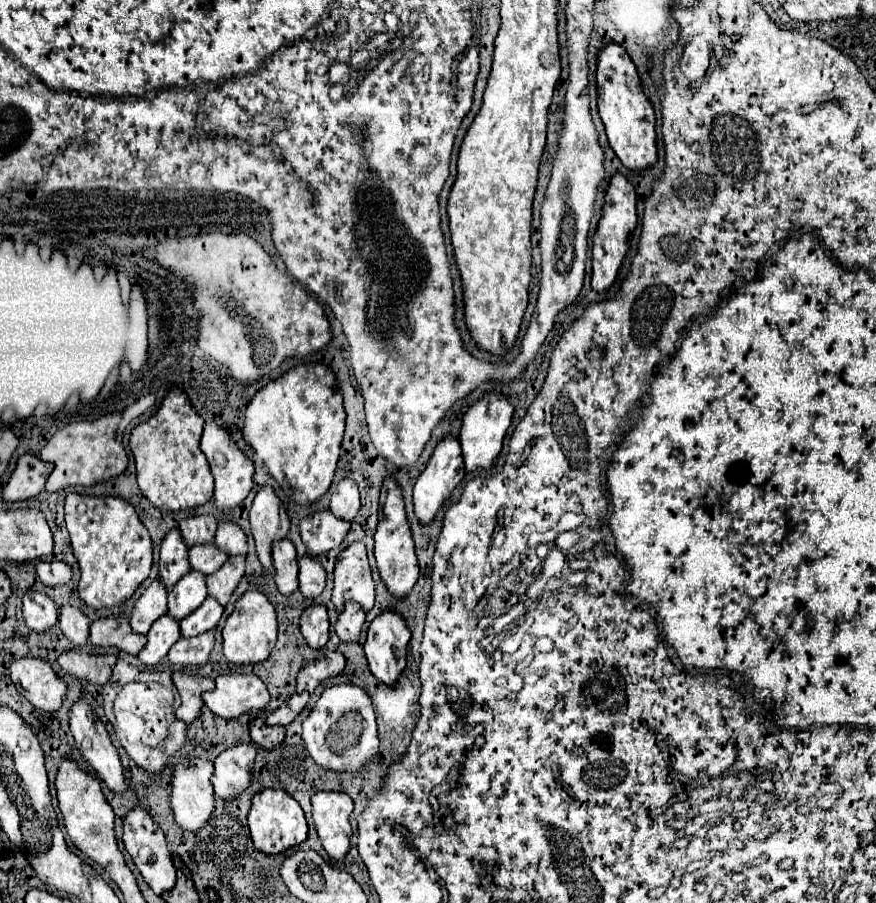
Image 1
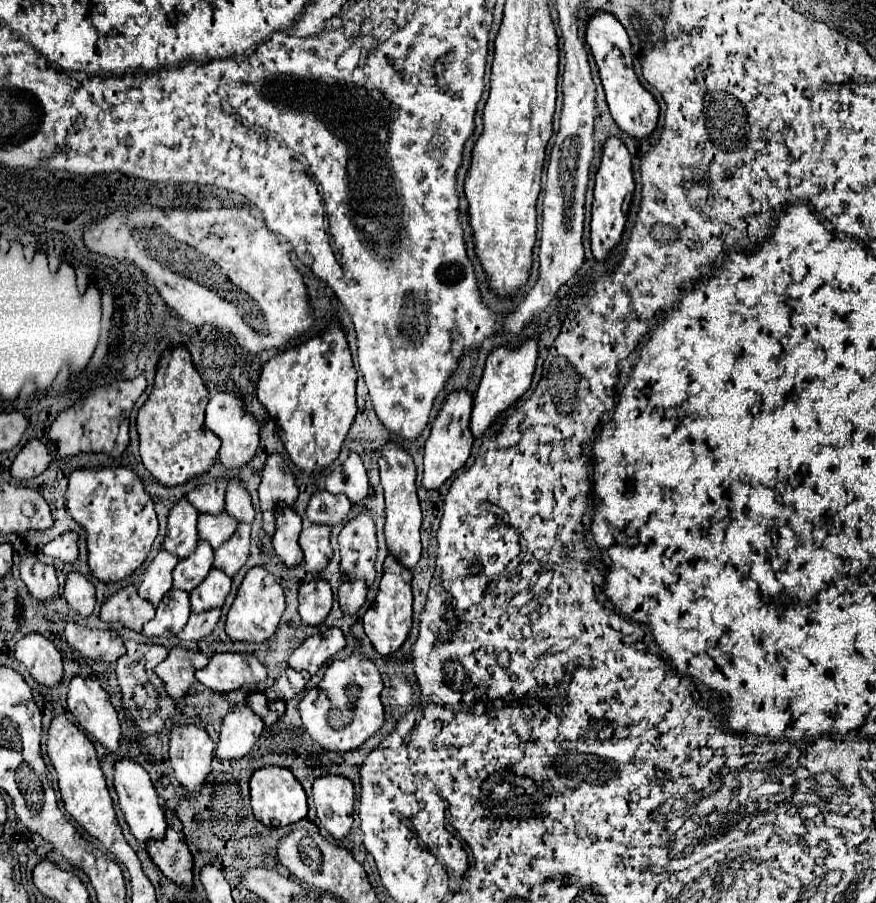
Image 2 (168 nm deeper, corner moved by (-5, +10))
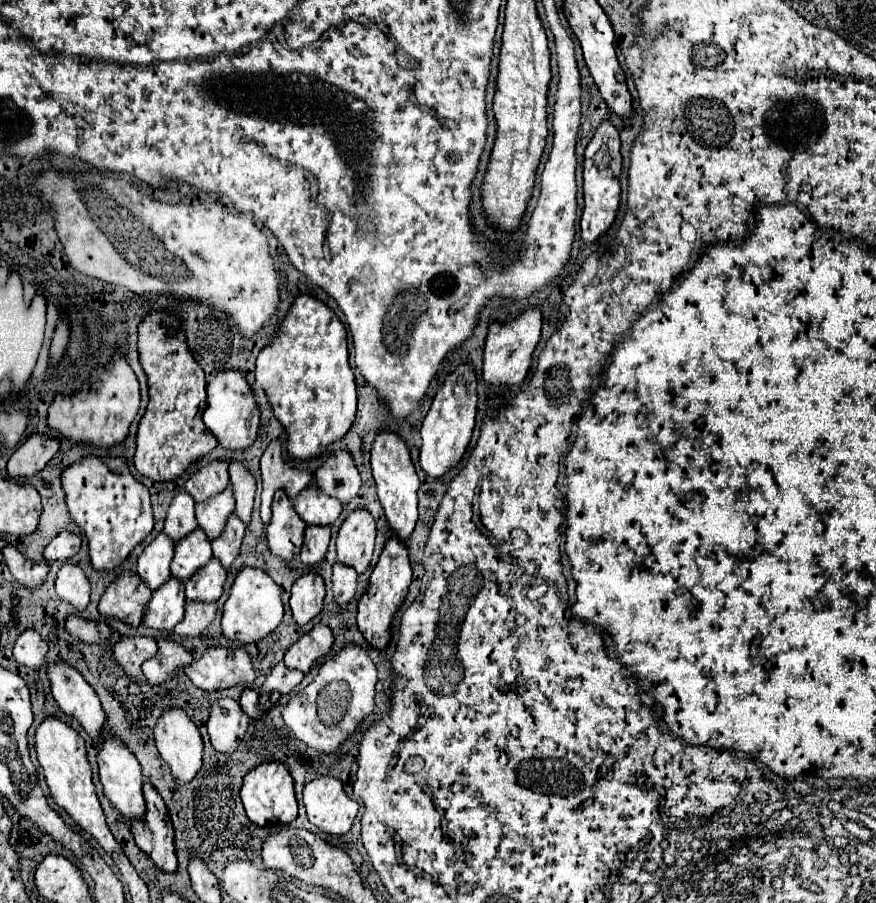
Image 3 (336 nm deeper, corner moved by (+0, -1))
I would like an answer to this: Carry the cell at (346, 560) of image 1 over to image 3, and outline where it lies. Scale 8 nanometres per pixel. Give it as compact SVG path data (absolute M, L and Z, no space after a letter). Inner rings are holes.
M356 509L350 517L342 523L336 547L338 547L338 561L346 563L356 569L356 573L364 573L370 565L372 551L374 551L374 537L376 537L376 521L366 509Z

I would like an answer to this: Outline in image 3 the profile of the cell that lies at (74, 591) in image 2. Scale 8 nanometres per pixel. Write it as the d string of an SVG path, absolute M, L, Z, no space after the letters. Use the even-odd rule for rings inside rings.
M64 565L56 577L56 595L82 613L90 601L90 583L84 571L74 565Z

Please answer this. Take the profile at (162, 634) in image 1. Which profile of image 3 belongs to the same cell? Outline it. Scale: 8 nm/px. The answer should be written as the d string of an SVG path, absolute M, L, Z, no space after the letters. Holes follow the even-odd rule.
M172 577L166 585L152 593L142 625L156 631L172 631L182 621L184 605L184 585Z

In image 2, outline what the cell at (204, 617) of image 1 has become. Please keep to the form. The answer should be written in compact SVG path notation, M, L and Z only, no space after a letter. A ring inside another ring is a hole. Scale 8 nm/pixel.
M211 568L207 578L199 586L195 586L189 594L191 596L191 610L203 612L207 608L223 606L229 590L231 590L231 578L223 570Z

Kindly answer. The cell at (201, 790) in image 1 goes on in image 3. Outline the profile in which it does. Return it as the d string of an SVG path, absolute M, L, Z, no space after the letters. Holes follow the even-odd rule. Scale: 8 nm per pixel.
M182 709L162 713L154 727L156 747L180 783L190 783L202 767L202 737Z

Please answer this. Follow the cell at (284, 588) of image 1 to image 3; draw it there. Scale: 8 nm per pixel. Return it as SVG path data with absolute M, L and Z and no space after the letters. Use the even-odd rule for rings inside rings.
M280 491L272 503L272 521L268 529L268 549L272 555L290 561L298 557L304 541L306 523L294 511L290 499Z

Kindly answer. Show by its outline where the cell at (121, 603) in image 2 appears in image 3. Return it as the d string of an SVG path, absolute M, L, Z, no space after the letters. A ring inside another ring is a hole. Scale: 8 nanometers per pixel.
M126 571L112 583L98 603L102 619L114 617L124 621L130 627L138 627L146 615L146 607L152 591L138 579L136 573Z

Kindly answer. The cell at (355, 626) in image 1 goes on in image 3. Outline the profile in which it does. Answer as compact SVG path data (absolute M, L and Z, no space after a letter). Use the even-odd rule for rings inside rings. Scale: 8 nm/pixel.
M340 561L334 563L334 577L332 577L332 585L334 585L334 601L338 605L348 605L356 593L356 571L348 565L342 565Z

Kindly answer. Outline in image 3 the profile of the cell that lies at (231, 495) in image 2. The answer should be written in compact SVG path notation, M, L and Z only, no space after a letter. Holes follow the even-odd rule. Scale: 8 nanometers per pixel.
M240 463L230 465L230 487L232 487L234 499L236 499L234 513L238 515L238 519L248 523L250 515L252 515L256 483L254 483L252 475L246 471L244 465L240 465Z

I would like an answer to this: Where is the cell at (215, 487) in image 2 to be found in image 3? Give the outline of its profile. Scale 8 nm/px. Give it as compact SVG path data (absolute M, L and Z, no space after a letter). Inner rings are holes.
M212 461L186 481L186 491L196 503L222 493L228 487L228 463Z

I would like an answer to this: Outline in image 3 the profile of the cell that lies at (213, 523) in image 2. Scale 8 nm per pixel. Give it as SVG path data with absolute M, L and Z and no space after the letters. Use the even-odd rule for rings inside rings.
M226 487L222 493L218 493L212 499L206 499L196 505L196 521L202 531L206 531L206 537L214 541L226 527L226 519L234 511L234 497L232 489Z

